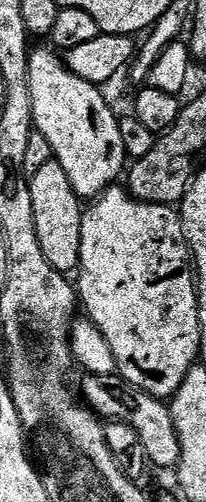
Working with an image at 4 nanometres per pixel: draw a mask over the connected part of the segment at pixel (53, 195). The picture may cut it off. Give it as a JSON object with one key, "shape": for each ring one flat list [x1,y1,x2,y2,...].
{"shape":[[58,162,47,163,30,176,30,202,34,205,34,229,38,229,38,245,54,269,72,273,80,266,80,246,82,245,82,217,85,208,66,177,66,169]]}

